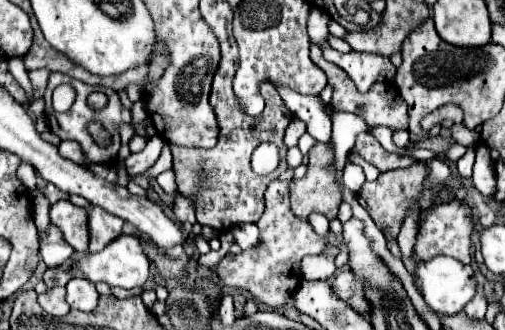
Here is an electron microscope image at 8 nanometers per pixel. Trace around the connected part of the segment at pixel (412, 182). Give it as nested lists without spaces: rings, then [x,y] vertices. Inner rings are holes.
[[[416,161],[407,169],[397,169],[397,171],[389,171],[389,173],[381,173],[377,177],[377,181],[369,183],[365,181],[361,191],[357,193],[357,201],[369,211],[371,219],[375,221],[375,225],[389,237],[389,239],[397,239],[397,233],[401,229],[401,221],[405,217],[407,207],[417,205],[421,189],[423,189],[423,181],[427,175],[427,167],[423,162]]]

